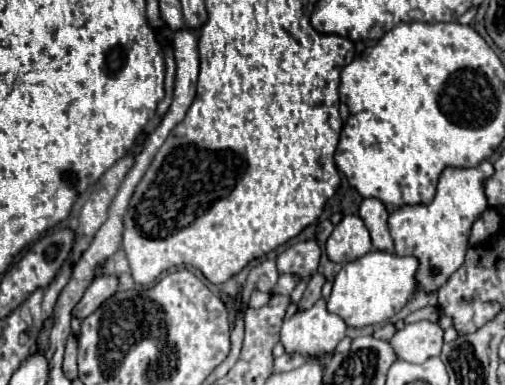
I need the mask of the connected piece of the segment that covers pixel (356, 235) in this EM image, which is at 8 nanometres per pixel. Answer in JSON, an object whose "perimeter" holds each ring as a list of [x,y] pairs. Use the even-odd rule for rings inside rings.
{"perimeter":[[[355,214],[345,216],[329,236],[325,250],[331,262],[347,264],[371,250],[371,236],[363,220]]]}

